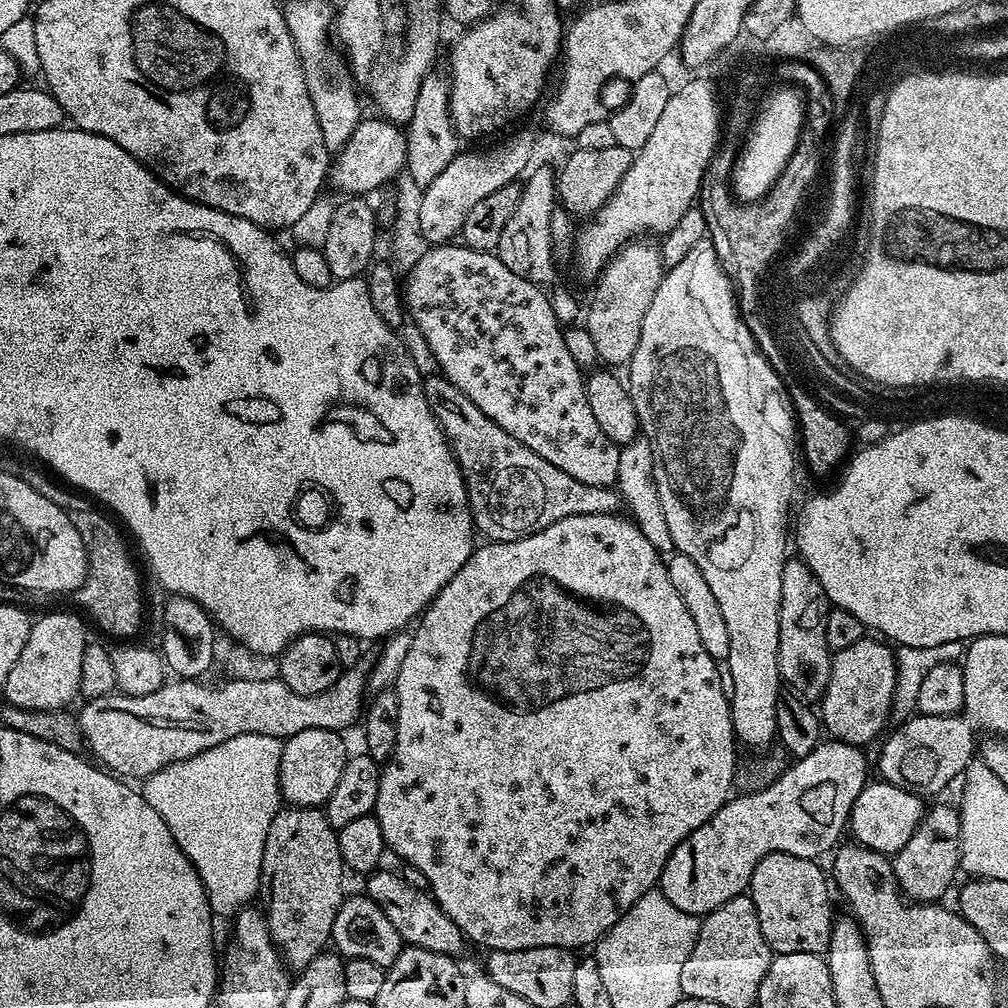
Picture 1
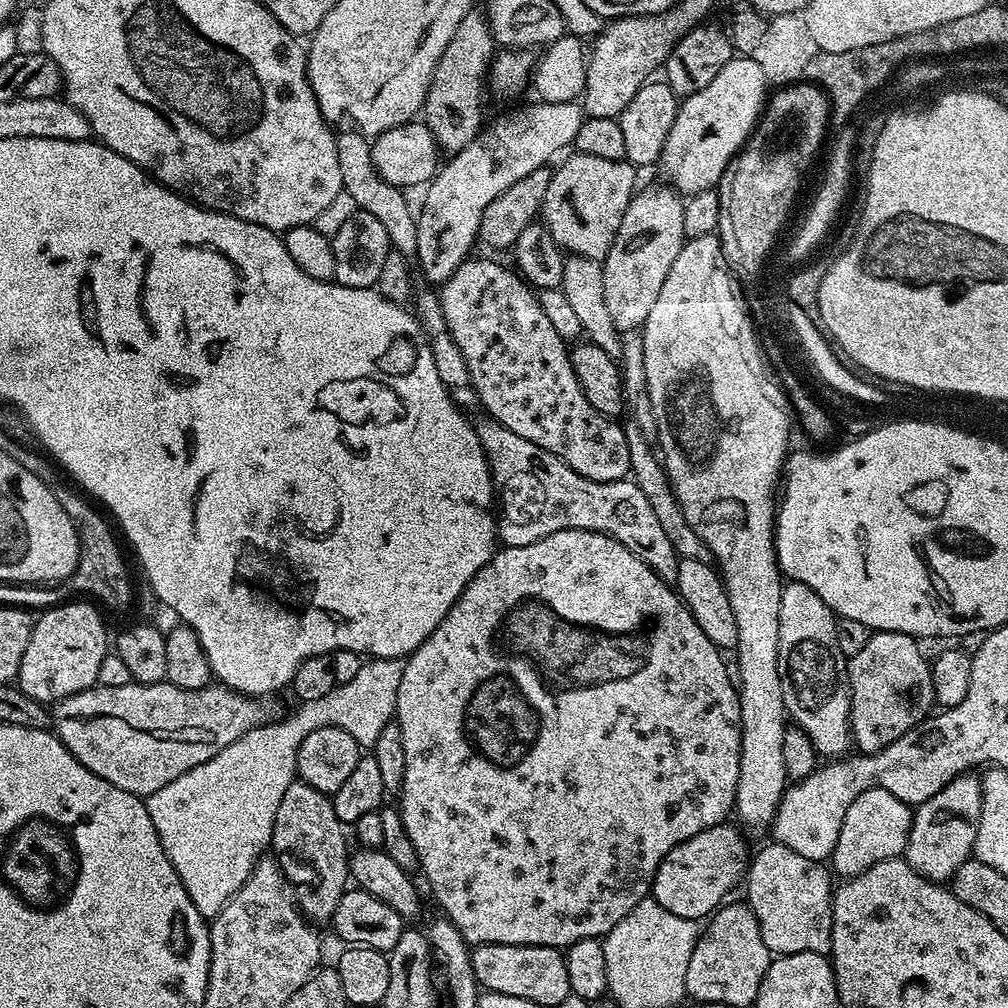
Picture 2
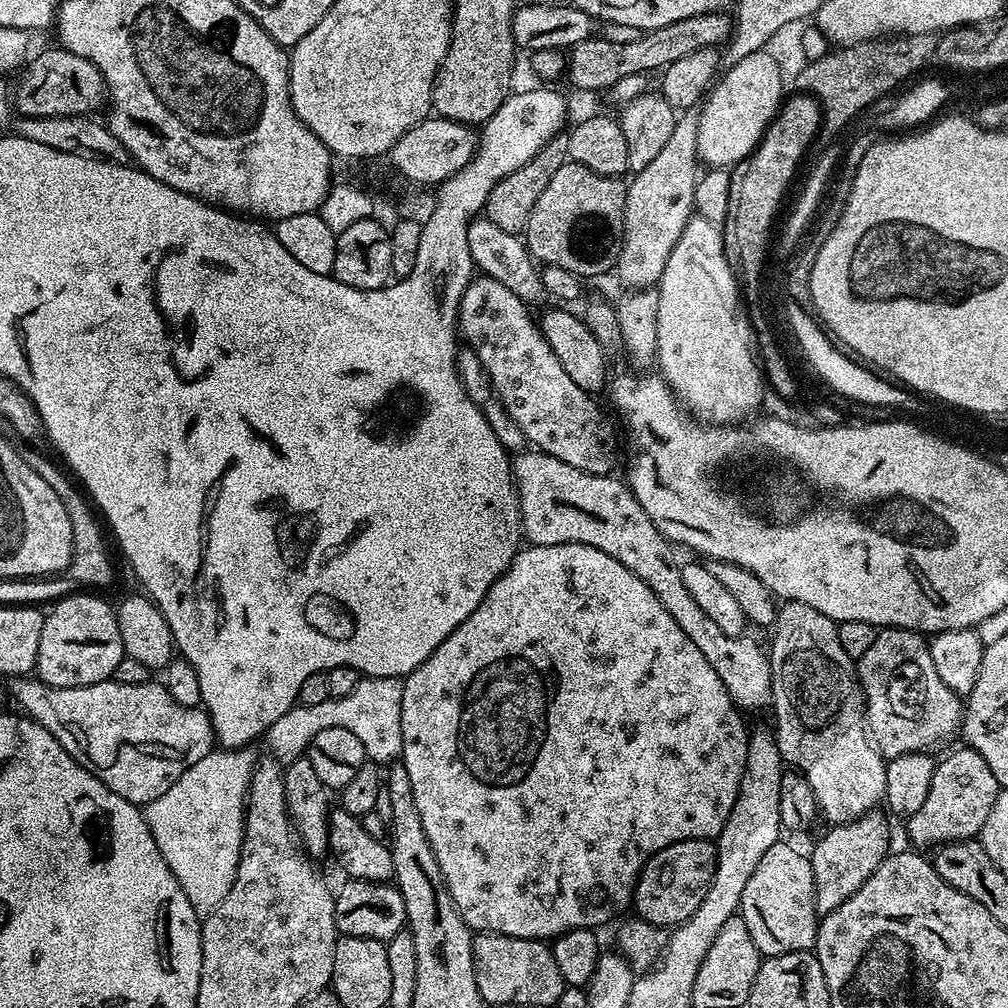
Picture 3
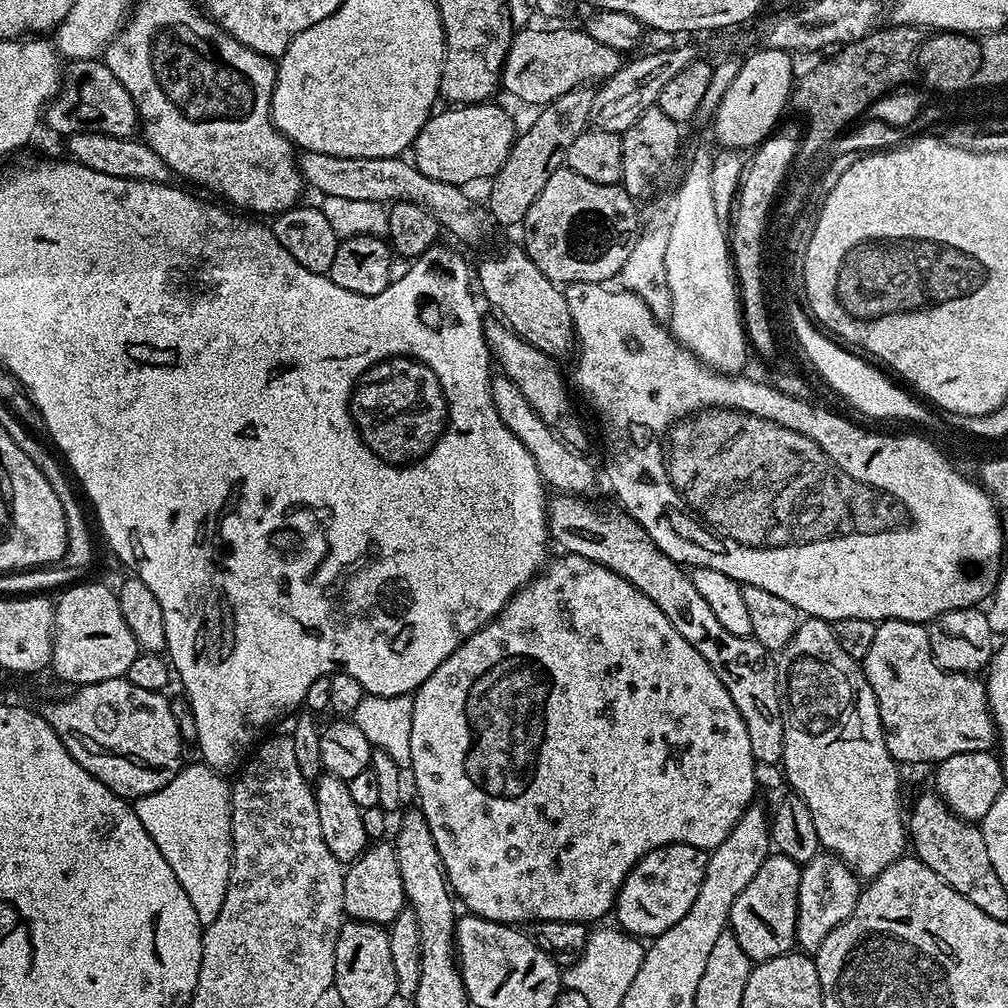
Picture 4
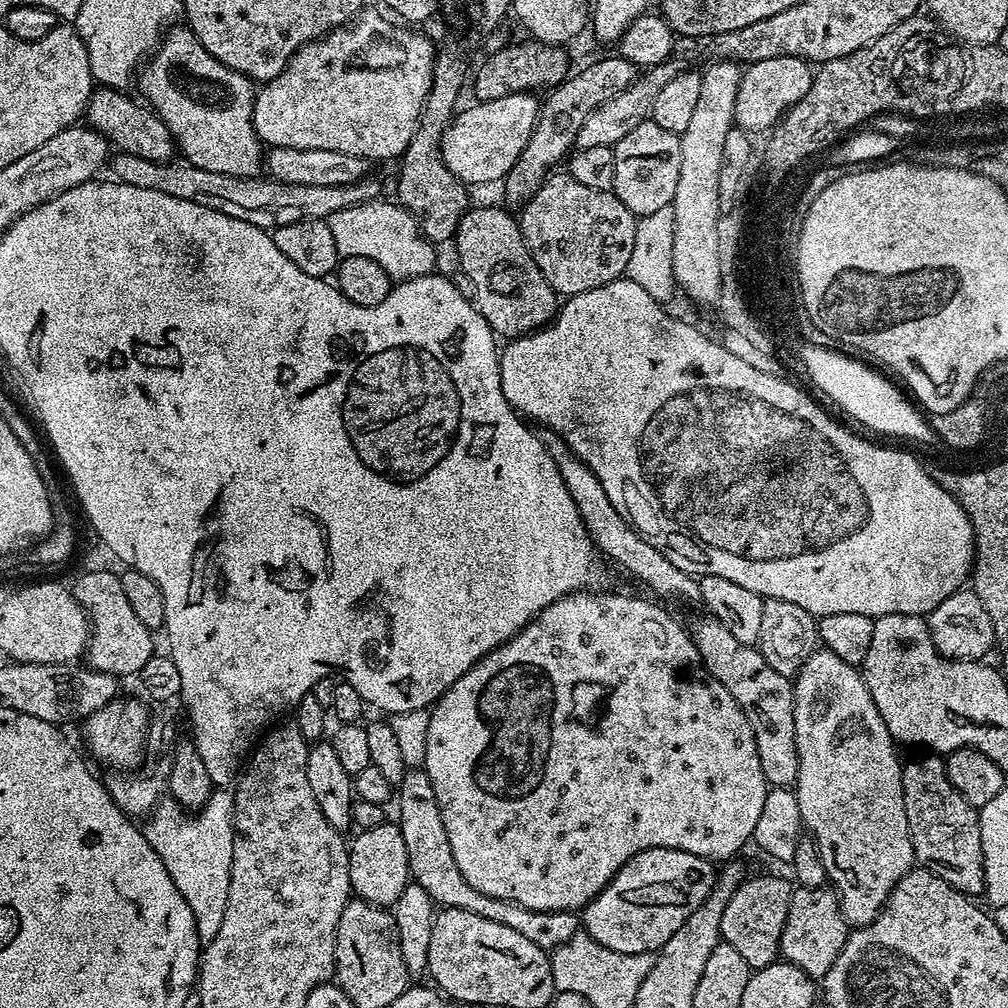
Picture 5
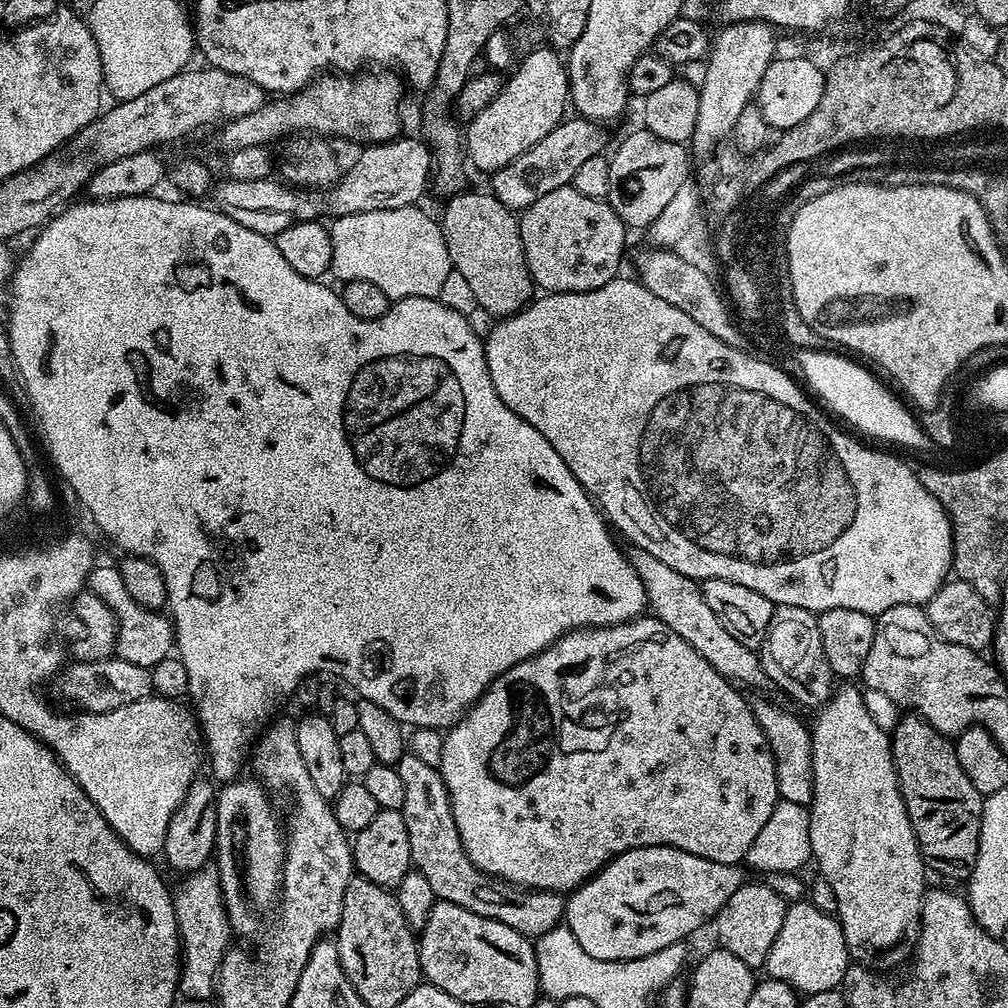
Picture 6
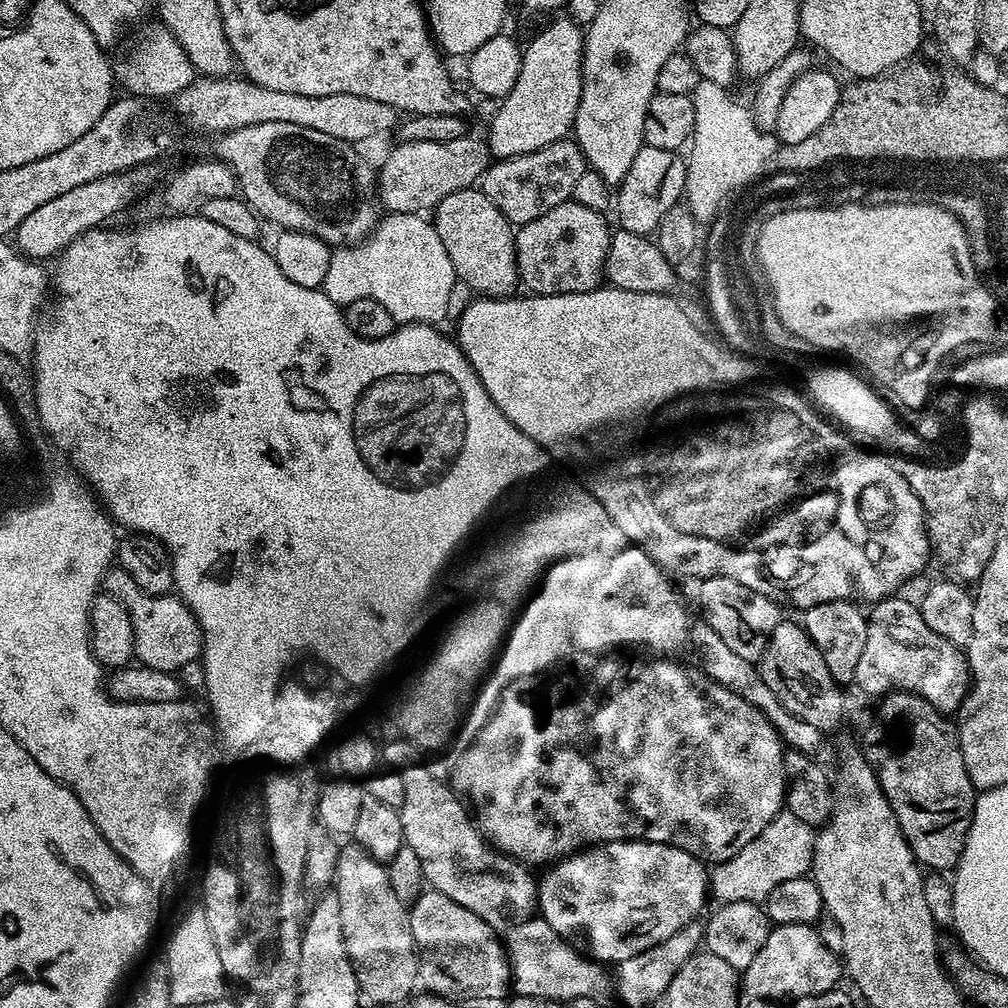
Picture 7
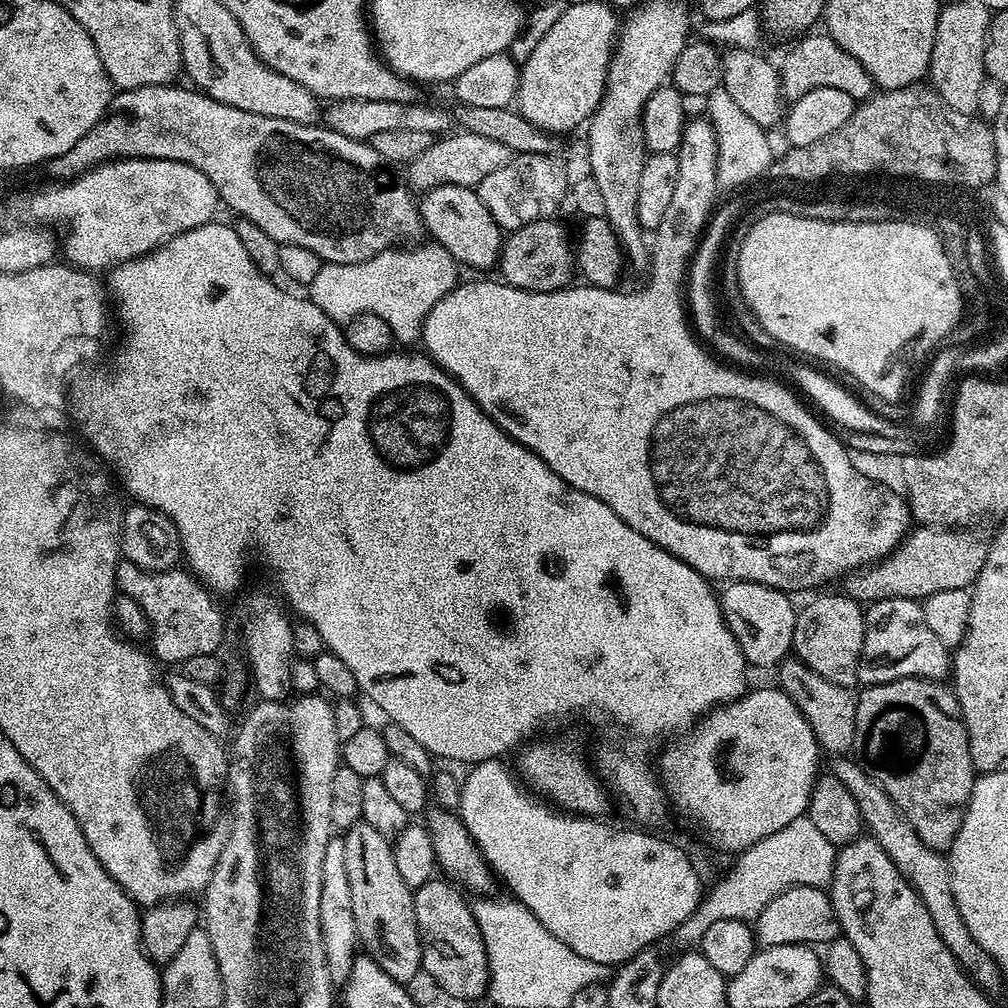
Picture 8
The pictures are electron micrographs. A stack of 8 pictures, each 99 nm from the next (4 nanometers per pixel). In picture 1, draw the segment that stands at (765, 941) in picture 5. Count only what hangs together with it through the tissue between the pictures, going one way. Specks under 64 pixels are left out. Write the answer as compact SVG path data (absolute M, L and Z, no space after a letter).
M775 852L754 866L750 895L762 930L762 938L776 954L824 956L832 933L832 904L828 901L830 880L816 860Z

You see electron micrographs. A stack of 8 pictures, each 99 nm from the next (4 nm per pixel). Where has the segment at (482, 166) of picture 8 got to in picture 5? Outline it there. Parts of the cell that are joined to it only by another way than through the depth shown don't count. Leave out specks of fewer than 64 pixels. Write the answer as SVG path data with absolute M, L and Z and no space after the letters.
M117 151L111 157L111 175L121 184L142 186L142 190L162 190L170 198L186 198L186 202L198 202L198 206L210 206L230 218L242 218L259 228L269 230L290 226L290 222L303 220L327 220L335 211L358 203L377 199L380 188L372 178L359 180L346 186L294 186L282 184L271 178L214 174L214 170L202 170L187 162L152 162L150 158L138 158L134 154Z

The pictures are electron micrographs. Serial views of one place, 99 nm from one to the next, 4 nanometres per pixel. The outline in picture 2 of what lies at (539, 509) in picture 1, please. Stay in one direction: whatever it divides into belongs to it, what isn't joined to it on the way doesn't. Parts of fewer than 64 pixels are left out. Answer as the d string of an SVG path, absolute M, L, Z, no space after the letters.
M493 419L475 425L476 436L488 457L495 499L498 501L498 540L517 548L530 546L558 530L590 530L617 540L630 550L656 576L672 582L676 579L676 547L662 530L657 515L639 485L632 478L598 482L578 474L554 454L526 442L514 430L506 430Z

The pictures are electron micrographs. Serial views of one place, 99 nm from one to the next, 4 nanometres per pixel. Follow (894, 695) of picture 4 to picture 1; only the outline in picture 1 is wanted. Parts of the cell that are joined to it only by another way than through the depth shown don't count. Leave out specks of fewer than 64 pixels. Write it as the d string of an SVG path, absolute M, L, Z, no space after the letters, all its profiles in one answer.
M871 638L859 640L854 642L854 646L846 646L846 650L833 655L830 682L818 704L818 715L822 721L823 731L831 739L841 740L843 744L865 746L864 744L870 743L880 731L881 733L885 731L884 723L887 722L888 716L890 720L893 715L892 699L896 693L896 654L891 647L887 648L889 645L883 639L872 639L876 640Z

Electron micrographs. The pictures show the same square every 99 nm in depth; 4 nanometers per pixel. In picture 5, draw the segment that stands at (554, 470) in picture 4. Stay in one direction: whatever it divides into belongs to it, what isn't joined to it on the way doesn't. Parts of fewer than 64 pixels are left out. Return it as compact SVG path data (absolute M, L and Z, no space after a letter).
M552 438L547 441L547 445L548 453L551 454L564 479L566 490L570 490L570 498L574 498L574 506L578 506L578 514L582 518L584 528L601 557L607 558L609 561L612 559L614 563L625 568L634 579L641 580L653 592L653 594L651 593L653 597L665 596L666 599L672 600L675 596L681 596L684 600L693 599L695 601L700 594L697 577L690 575L689 572L678 570L678 566L674 566L674 562L670 562L670 558L666 558L661 552L654 550L654 546L650 546L650 542L646 542L643 536L638 535L632 529L626 517L618 514L618 510L614 510L614 506L610 506L610 498L606 498L606 490L602 490L602 482L598 482L594 470L590 470L588 464L583 464L564 445L563 440Z

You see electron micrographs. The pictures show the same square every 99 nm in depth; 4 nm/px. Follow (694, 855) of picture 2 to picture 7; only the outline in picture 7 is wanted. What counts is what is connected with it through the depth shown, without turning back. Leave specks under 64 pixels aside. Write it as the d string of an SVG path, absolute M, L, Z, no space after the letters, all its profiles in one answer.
M619 840L609 844L594 844L579 852L573 852L571 856L566 856L563 860L555 861L545 872L548 873L544 877L541 875L538 880L539 915L559 936L564 937L573 945L579 946L591 959L597 962L609 962L608 960L619 962L626 958L634 958L634 954L642 954L662 942L666 942L666 938L678 934L678 930L682 930L682 926L693 923L699 917L696 915L703 910L704 899L709 899L710 896L710 872L705 861L699 860L697 856L691 856L689 852L681 848L649 840Z

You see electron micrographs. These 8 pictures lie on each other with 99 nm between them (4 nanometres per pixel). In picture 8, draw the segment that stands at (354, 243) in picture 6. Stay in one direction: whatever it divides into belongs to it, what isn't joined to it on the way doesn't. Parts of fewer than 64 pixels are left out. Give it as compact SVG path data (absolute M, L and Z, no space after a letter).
M417 243L412 246L417 248L412 249L388 249L362 263L323 263L314 282L308 285L309 297L312 303L339 324L358 314L377 314L390 326L397 343L415 345L412 343L421 339L424 320L430 310L434 310L437 302L458 283L455 258L440 244L427 243Z

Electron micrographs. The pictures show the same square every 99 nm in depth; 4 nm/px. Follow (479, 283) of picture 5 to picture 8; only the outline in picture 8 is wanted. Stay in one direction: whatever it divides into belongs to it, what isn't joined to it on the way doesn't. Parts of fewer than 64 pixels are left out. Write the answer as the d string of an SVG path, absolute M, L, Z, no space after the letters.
M453 184L432 188L419 197L418 211L425 233L445 248L455 258L457 265L464 267L465 264L468 268L497 267L502 230L496 225L486 206L482 206L482 198L475 188Z

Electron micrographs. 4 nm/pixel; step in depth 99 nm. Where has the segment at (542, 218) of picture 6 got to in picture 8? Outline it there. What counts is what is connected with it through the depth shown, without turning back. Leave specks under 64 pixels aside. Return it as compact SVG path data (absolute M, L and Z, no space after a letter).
M559 219L535 220L518 230L507 233L500 246L498 272L503 283L521 288L527 292L557 292L560 288L567 288L573 283L572 272L577 271L576 254L573 245L568 245L568 232L559 224Z

